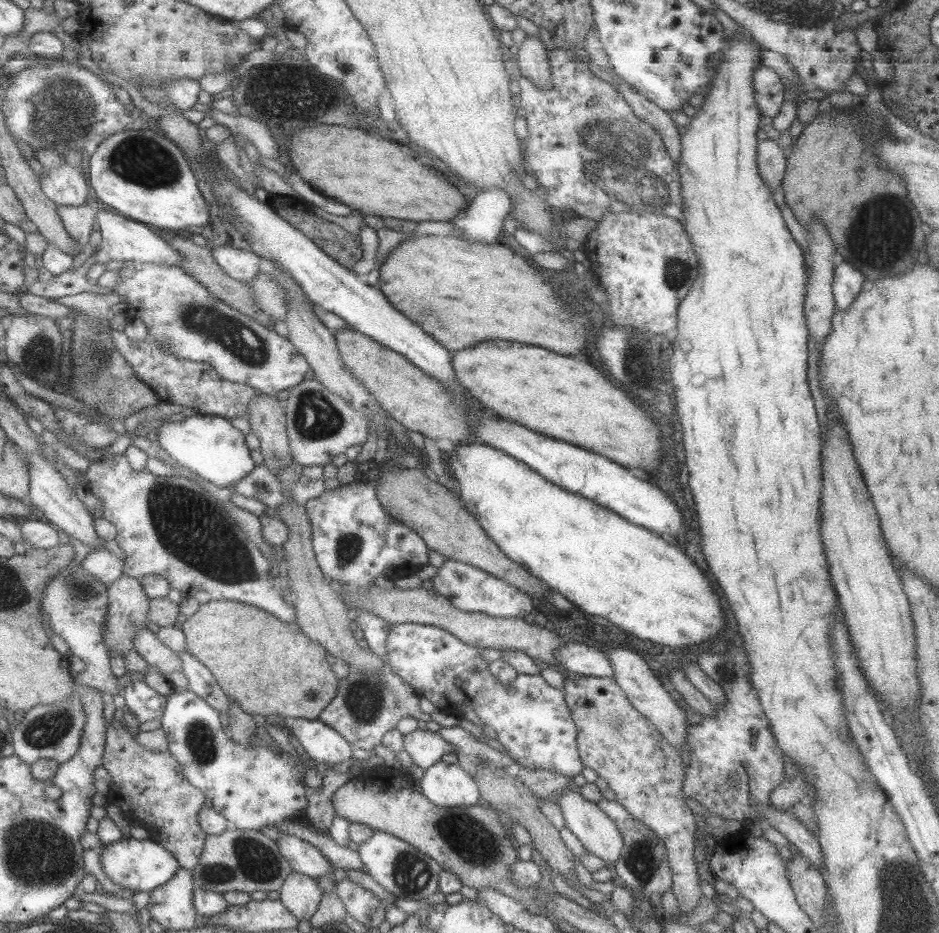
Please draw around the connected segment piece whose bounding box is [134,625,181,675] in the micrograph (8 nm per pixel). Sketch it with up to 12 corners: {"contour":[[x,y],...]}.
{"contour":[[146,625],[134,651],[149,668],[167,675],[181,668],[177,652]]}

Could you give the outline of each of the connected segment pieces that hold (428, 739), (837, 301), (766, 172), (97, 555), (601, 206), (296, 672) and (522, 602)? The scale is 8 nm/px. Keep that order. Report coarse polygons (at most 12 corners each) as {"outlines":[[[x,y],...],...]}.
{"outlines":[[[416,729],[403,750],[423,771],[451,751],[438,733]],[[847,262],[832,276],[834,310],[845,310],[866,278]],[[774,139],[757,141],[756,165],[772,193],[782,186],[786,154]],[[91,549],[81,566],[109,585],[122,575],[120,555]],[[561,48],[514,80],[527,173],[558,212],[681,223],[659,133]],[[209,601],[185,651],[247,714],[313,720],[338,677],[296,622]],[[443,561],[432,590],[460,611],[523,618],[533,600],[488,572]]]}

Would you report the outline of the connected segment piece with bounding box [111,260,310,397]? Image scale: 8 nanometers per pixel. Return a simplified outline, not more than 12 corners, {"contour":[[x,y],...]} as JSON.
{"contour":[[125,260],[125,320],[274,397],[310,370],[287,337],[178,267]]}

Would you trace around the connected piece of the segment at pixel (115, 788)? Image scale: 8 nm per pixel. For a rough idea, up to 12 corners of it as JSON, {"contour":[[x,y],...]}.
{"contour":[[109,713],[106,804],[191,870],[204,794]]}

